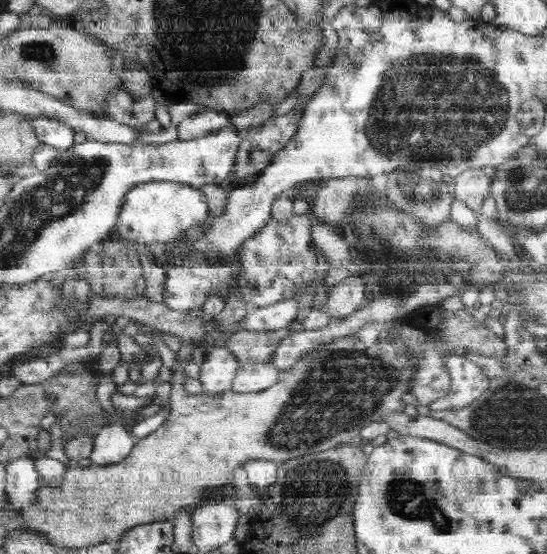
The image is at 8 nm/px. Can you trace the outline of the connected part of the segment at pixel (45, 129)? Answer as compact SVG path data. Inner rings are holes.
M34 117L30 119L31 129L35 131L40 144L51 145L61 152L74 147L76 131L62 121L49 117Z

